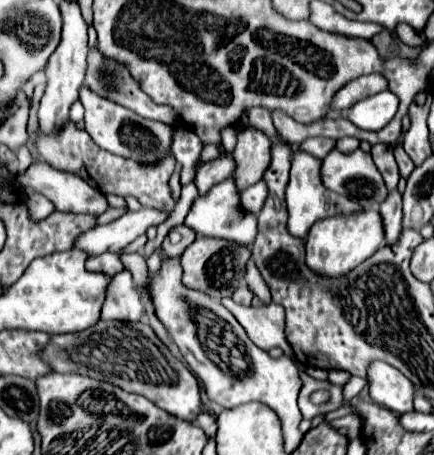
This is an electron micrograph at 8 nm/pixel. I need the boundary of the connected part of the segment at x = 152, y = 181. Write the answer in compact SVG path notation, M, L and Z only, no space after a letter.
M67 120L59 132L43 132L37 128L33 144L39 152L39 156L53 164L59 170L75 172L79 174L87 184L95 186L101 192L117 194L117 196L135 196L143 206L149 208L161 208L161 210L173 210L175 202L169 192L169 176L173 174L175 168L175 158L165 158L165 162L159 162L159 166L139 166L137 162L119 158L115 154L109 154L107 150L101 150L95 146L91 136L85 130L79 130L71 120Z

